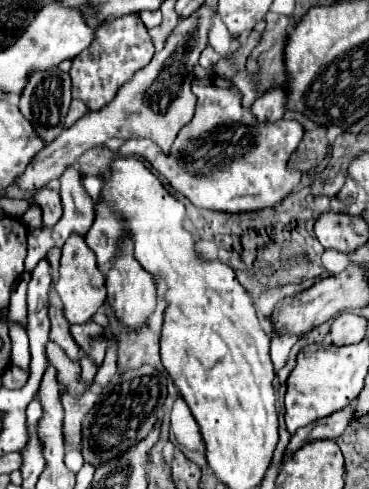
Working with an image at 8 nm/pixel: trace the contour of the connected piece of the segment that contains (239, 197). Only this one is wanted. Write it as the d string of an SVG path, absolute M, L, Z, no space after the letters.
M221 76L193 80L197 96L193 120L177 134L171 154L165 156L153 140L133 138L121 148L121 156L141 156L193 206L217 212L245 212L277 206L301 180L301 172L289 172L287 160L303 138L303 126L295 120L257 124L251 110L241 106L235 84Z

